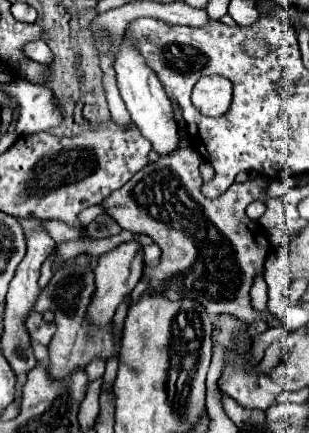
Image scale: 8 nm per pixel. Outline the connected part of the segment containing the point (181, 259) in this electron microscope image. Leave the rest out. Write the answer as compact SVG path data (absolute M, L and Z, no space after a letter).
M189 145L181 147L173 155L145 165L145 169L141 169L141 173L137 173L137 177L133 177L129 185L123 185L115 193L111 193L103 201L103 207L107 207L107 213L123 229L149 235L161 249L161 257L157 263L143 265L143 279L149 285L145 293L155 293L159 297L167 297L169 301L179 301L189 297L199 301L209 313L209 317L217 317L219 313L229 313L243 319L249 325L257 321L263 321L267 325L267 317L257 317L259 313L251 307L249 289L255 277L263 273L263 265L269 253L267 249L269 239L263 227L245 215L245 207L251 201L265 199L265 189L269 187L269 181L257 175L247 183L241 183L241 185L233 183L229 191L225 191L215 199L209 199L201 193L203 181L199 175L199 165L201 165L201 155Z

